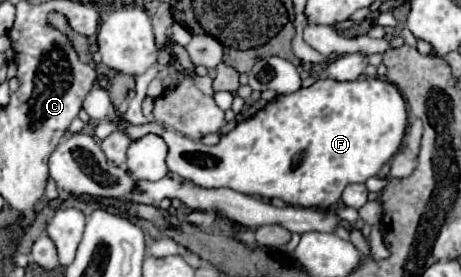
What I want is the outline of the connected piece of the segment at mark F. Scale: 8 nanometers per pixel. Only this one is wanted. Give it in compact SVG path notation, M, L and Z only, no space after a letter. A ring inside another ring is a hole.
M319 78L307 88L299 88L293 94L275 96L261 108L255 116L239 122L229 134L213 146L195 142L175 130L165 130L159 122L131 126L121 124L129 138L139 138L147 130L163 134L169 154L167 166L179 178L201 186L201 188L233 188L243 194L259 194L261 198L281 198L291 206L303 208L329 208L339 202L341 192L347 184L365 182L367 178L379 174L383 164L387 164L401 146L407 128L407 104L395 84L381 78L357 78L351 82L337 82L331 78Z

